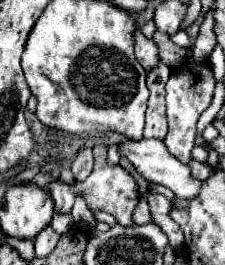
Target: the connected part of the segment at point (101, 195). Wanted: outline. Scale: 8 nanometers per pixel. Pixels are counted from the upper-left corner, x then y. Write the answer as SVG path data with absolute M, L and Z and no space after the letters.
M105 143L95 145L93 155L95 155L95 167L93 167L91 175L85 181L71 183L69 187L77 193L77 197L81 197L89 205L91 211L105 211L105 213L113 215L117 219L117 223L121 223L125 227L135 225L133 223L133 211L139 203L139 185L137 185L137 181L121 165L107 163L107 145Z

